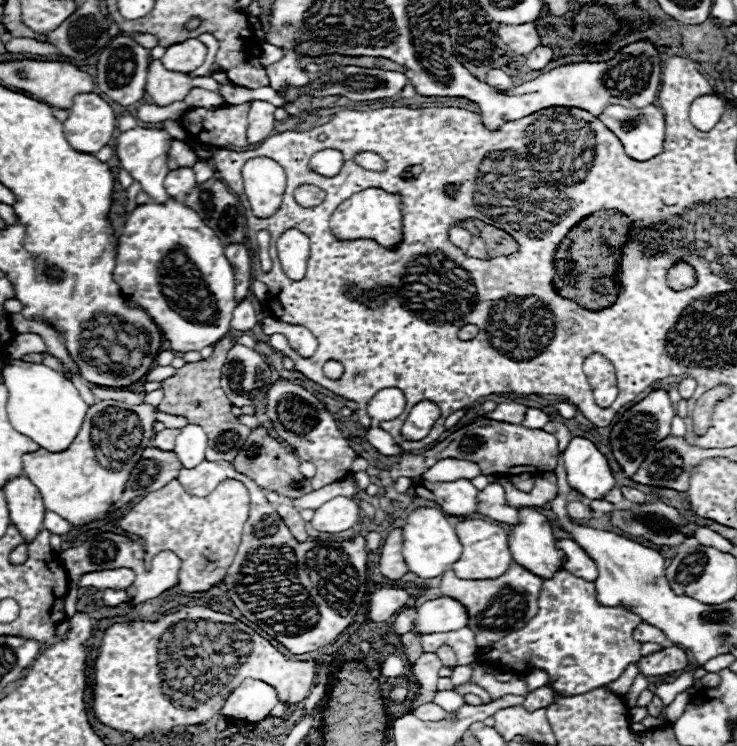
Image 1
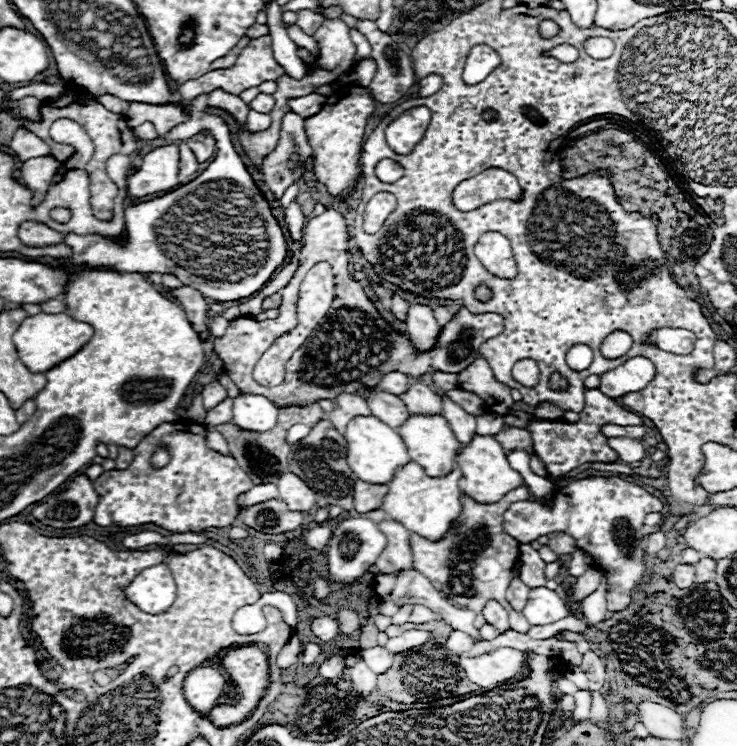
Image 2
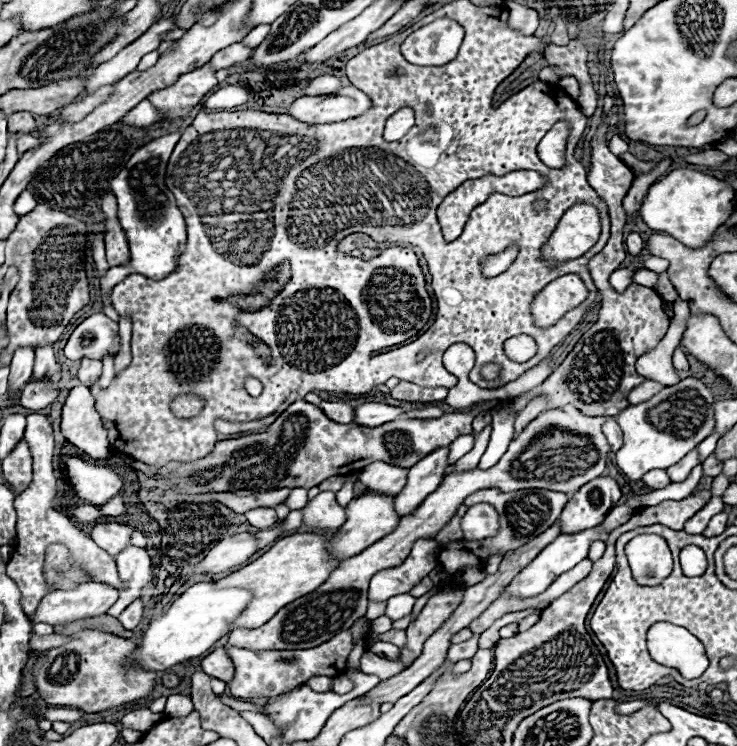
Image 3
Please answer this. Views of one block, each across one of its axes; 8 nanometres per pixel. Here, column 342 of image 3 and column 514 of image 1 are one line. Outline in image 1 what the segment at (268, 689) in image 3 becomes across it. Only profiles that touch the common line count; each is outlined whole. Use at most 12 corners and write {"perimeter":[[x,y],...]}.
{"perimeter":[[544,580],[528,626],[482,658],[576,696],[642,658],[640,616]]}

